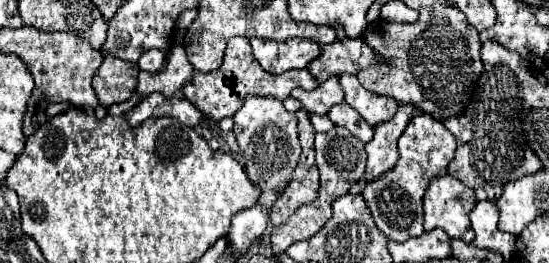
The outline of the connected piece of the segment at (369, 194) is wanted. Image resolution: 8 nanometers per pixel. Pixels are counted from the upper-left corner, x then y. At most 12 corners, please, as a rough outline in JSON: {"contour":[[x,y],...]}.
{"contour":[[417,114],[395,168],[363,198],[395,242],[423,232],[423,194],[445,176],[453,134]]}

